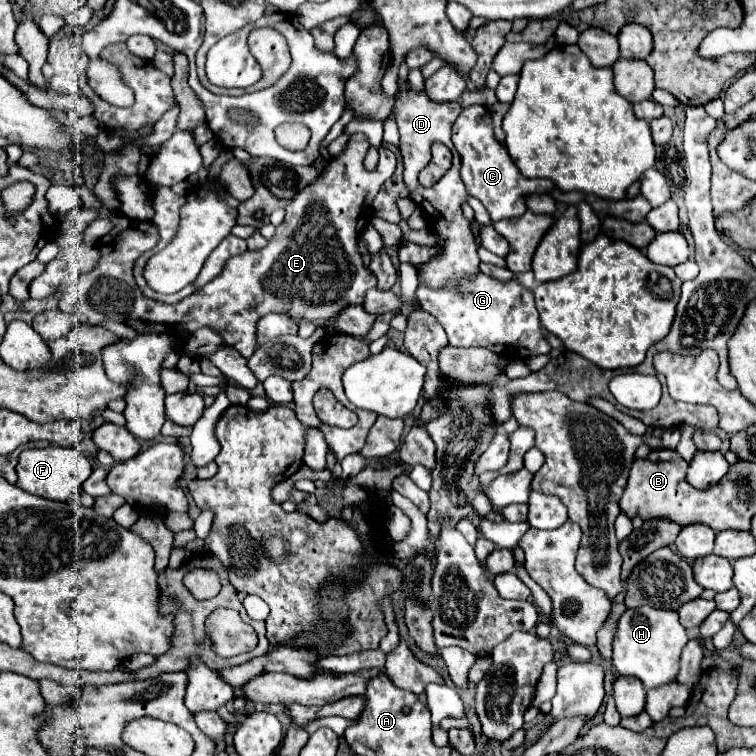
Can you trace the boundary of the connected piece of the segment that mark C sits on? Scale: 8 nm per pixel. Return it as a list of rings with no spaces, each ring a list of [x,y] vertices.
[[[468,106],[460,112],[456,124],[452,124],[452,142],[462,156],[462,182],[468,194],[484,204],[492,222],[522,216],[526,212],[528,194],[548,194],[556,188],[550,180],[528,180],[518,172],[506,148],[494,138],[492,118],[486,106]]]

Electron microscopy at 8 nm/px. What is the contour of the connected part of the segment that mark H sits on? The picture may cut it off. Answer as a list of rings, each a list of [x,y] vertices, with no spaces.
[[[640,606],[626,610],[618,620],[618,630],[614,636],[612,664],[620,676],[634,676],[642,680],[644,688],[658,688],[676,680],[680,652],[688,642],[686,630],[678,622],[678,612],[658,610],[652,606]]]

